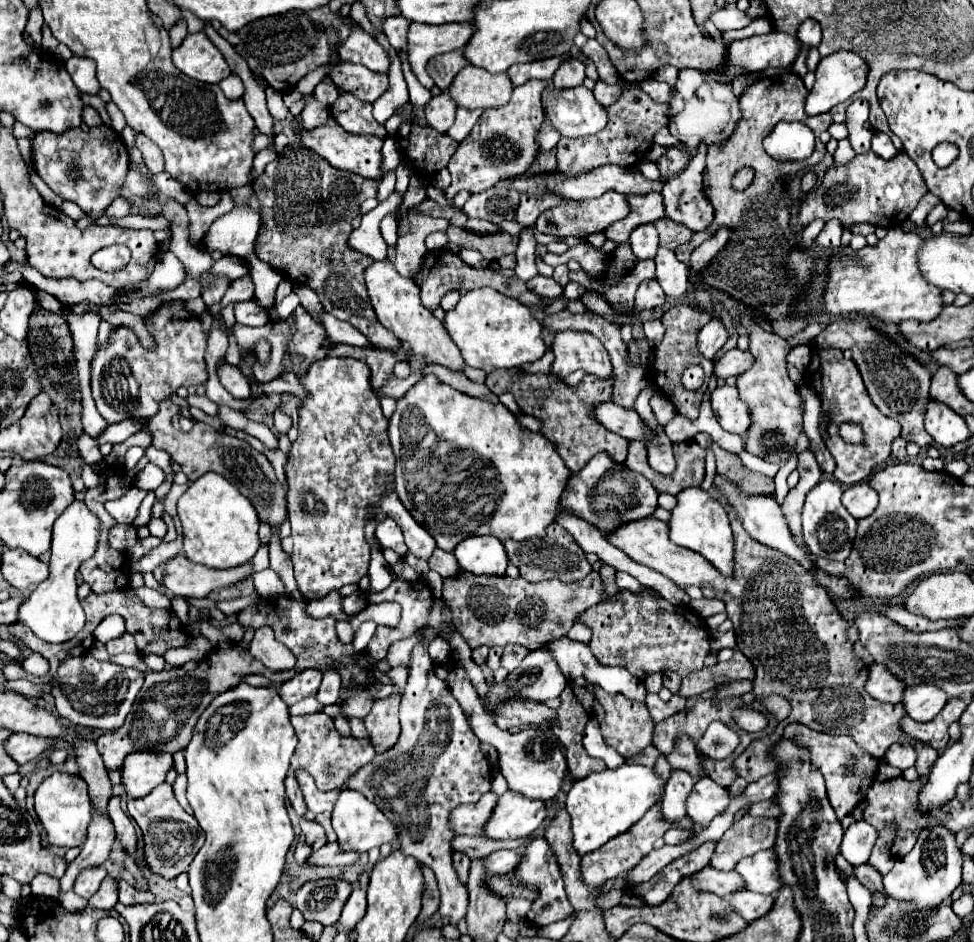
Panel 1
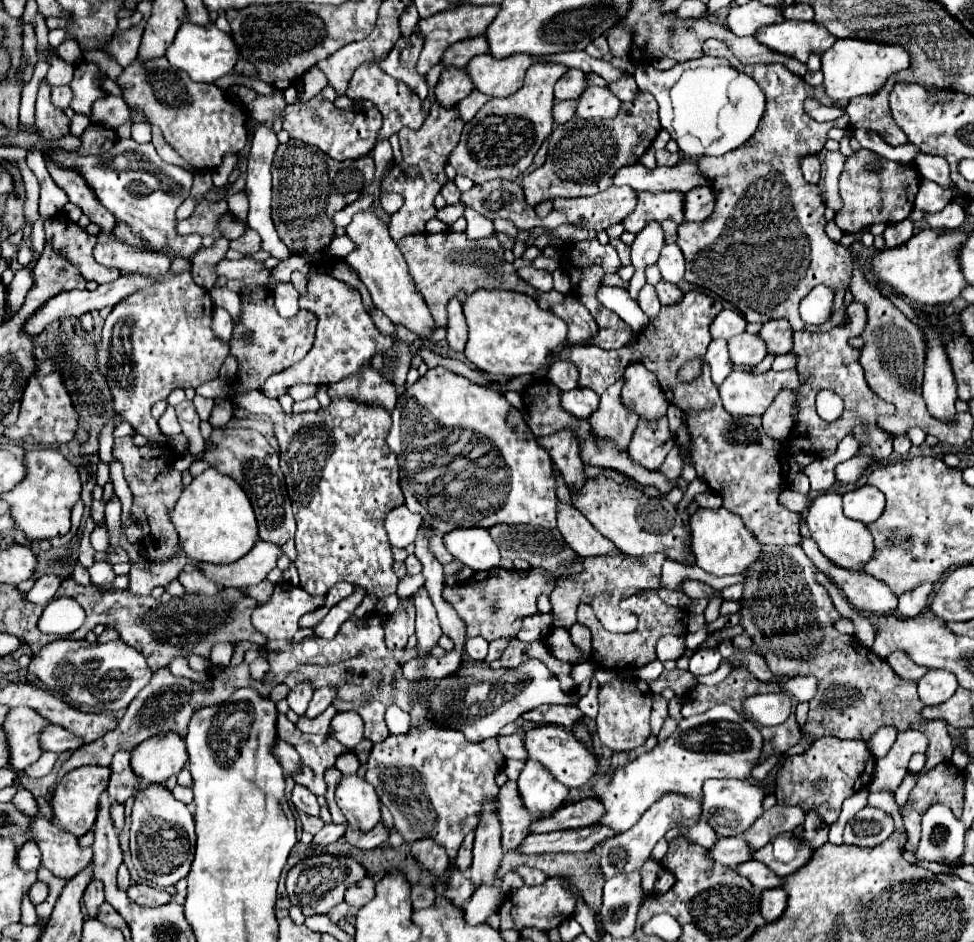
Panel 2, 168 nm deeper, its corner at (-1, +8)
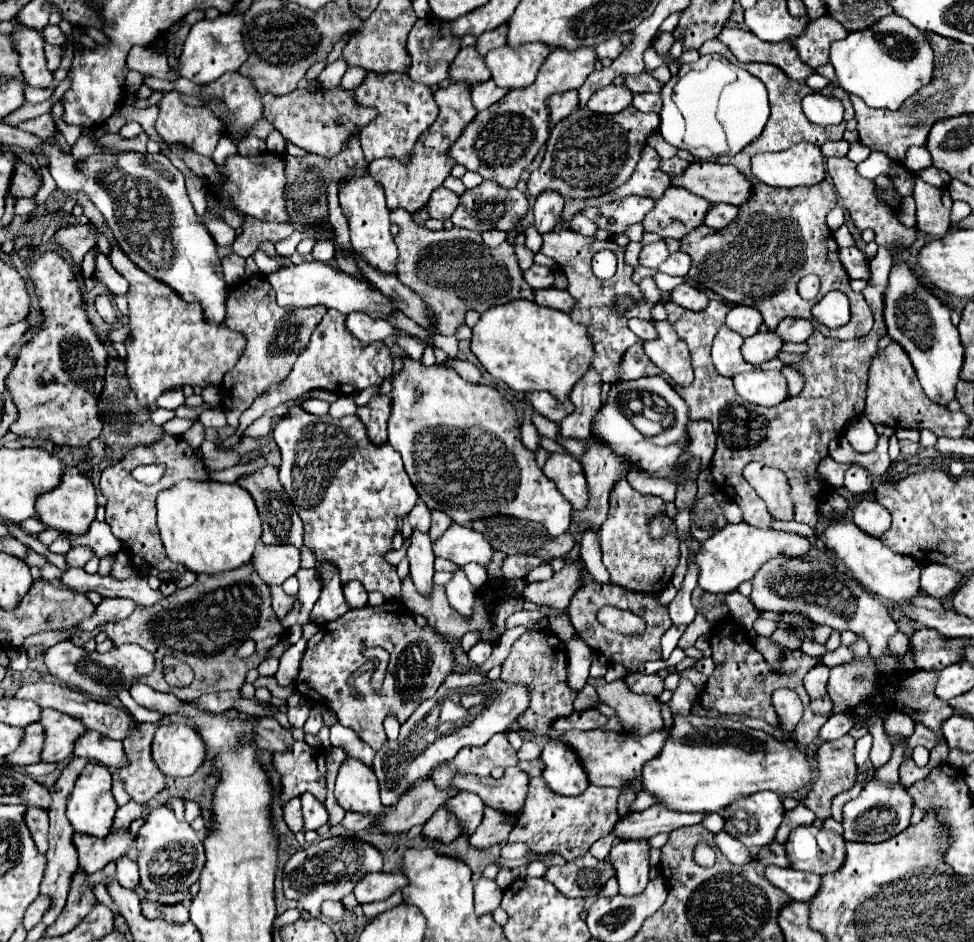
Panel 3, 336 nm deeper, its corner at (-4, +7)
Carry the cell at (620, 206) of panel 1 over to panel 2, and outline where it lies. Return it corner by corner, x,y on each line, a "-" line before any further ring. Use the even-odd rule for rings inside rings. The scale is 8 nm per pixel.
608,187
594,197
554,199
554,211
568,217
570,225
602,231
612,223
620,223
636,207
636,191
630,187

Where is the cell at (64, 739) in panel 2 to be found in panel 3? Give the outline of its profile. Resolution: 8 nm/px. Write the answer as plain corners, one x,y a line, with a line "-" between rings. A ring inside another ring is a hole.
87,732
85,736
81,736
75,742
73,754
97,760
97,762
101,762
103,766
109,766
109,768
125,768
129,764
123,742
109,740
109,738
101,736
99,732

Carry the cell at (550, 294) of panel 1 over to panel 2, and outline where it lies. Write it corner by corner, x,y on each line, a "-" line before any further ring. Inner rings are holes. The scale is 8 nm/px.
522,267
522,269
518,269
518,275
538,291
550,291
552,289
554,279
548,271
538,271
534,267

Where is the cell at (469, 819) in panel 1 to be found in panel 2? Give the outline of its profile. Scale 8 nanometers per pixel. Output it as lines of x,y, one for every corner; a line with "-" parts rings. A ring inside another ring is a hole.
506,781
498,795
496,795
496,815
502,823
502,849
512,851
520,845
520,841
526,837
526,829
538,819
536,815
530,815
520,799
516,781

